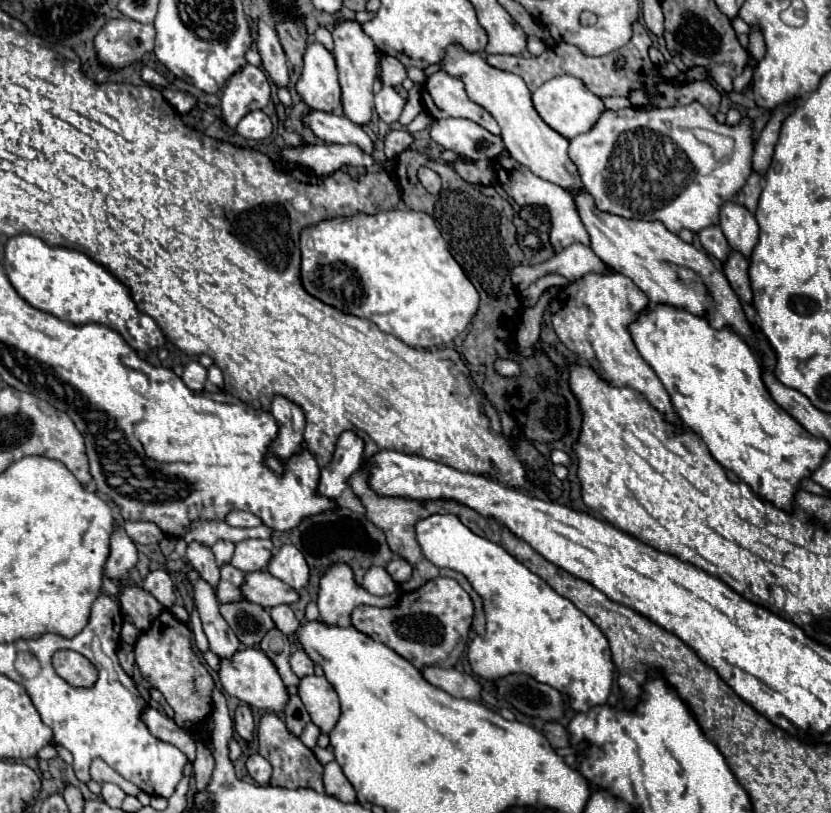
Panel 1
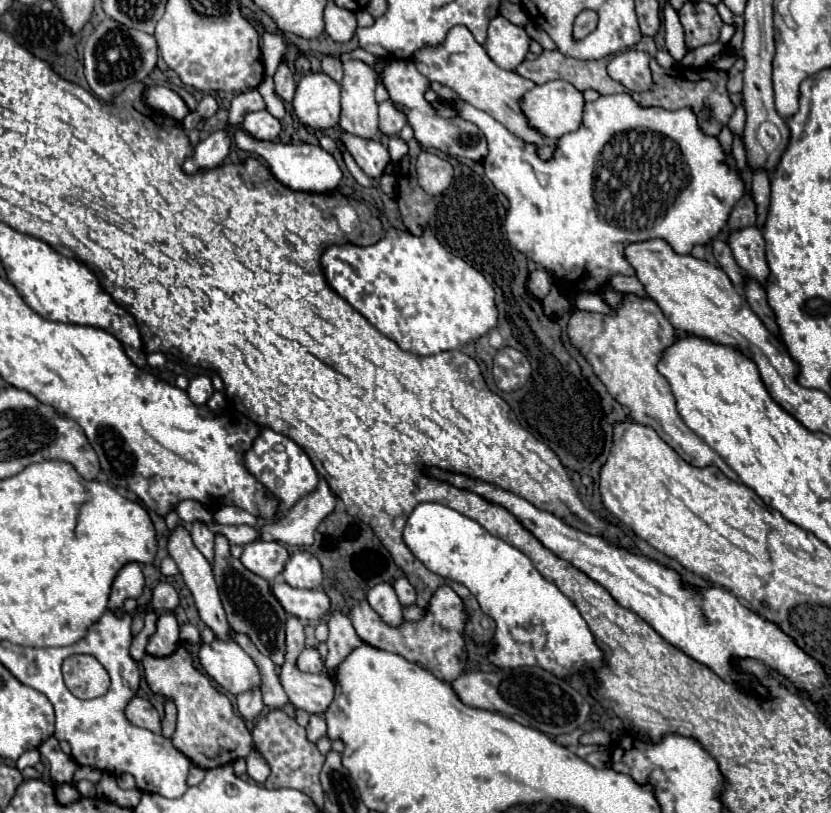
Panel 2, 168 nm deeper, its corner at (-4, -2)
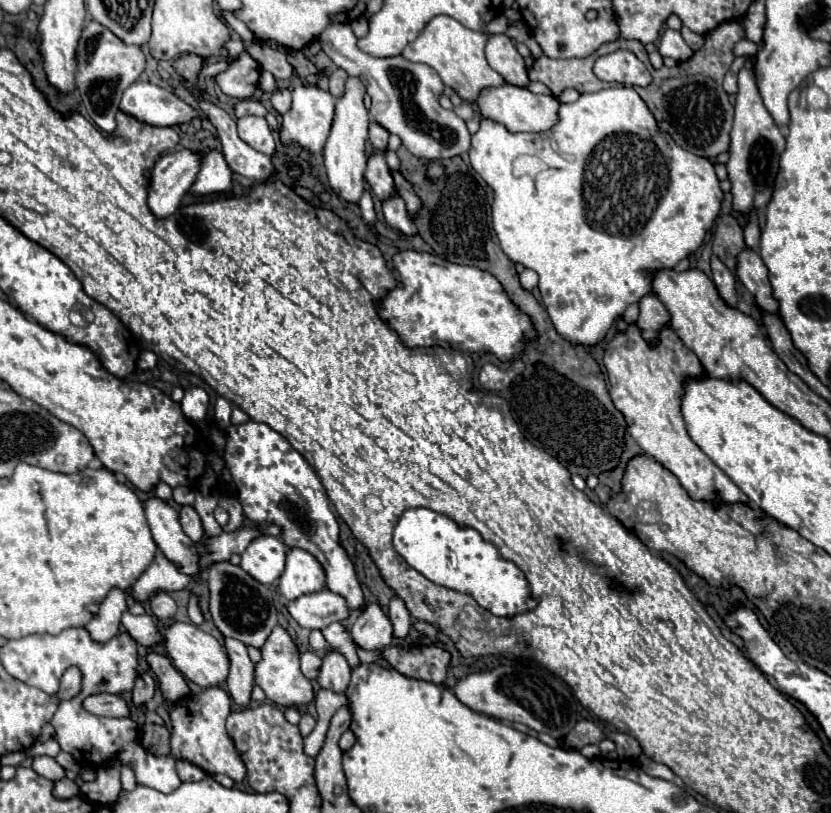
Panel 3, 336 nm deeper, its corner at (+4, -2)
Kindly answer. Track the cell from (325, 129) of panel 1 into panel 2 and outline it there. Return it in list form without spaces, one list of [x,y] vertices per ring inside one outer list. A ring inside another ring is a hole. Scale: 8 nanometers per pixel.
[[[344,133],[342,145],[356,159],[356,163],[366,175],[370,175],[372,179],[378,179],[384,175],[384,169],[390,163],[390,153],[388,149],[384,149],[380,141],[366,141],[356,135]]]

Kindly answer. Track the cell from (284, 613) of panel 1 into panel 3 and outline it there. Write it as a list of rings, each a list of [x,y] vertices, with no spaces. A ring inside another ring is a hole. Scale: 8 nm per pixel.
[[[282,625],[274,627],[274,631],[266,639],[266,643],[262,645],[260,653],[262,653],[262,661],[256,663],[254,677],[270,701],[274,701],[276,705],[282,705],[282,707],[302,707],[302,705],[308,705],[314,701],[312,683],[300,671],[300,653],[298,653],[292,637],[288,635],[288,631]]]

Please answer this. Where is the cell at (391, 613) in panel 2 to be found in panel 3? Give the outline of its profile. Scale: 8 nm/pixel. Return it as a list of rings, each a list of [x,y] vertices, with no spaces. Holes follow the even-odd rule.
[[[372,601],[364,607],[358,621],[350,629],[352,639],[362,649],[382,649],[392,645],[392,623],[378,601]]]

